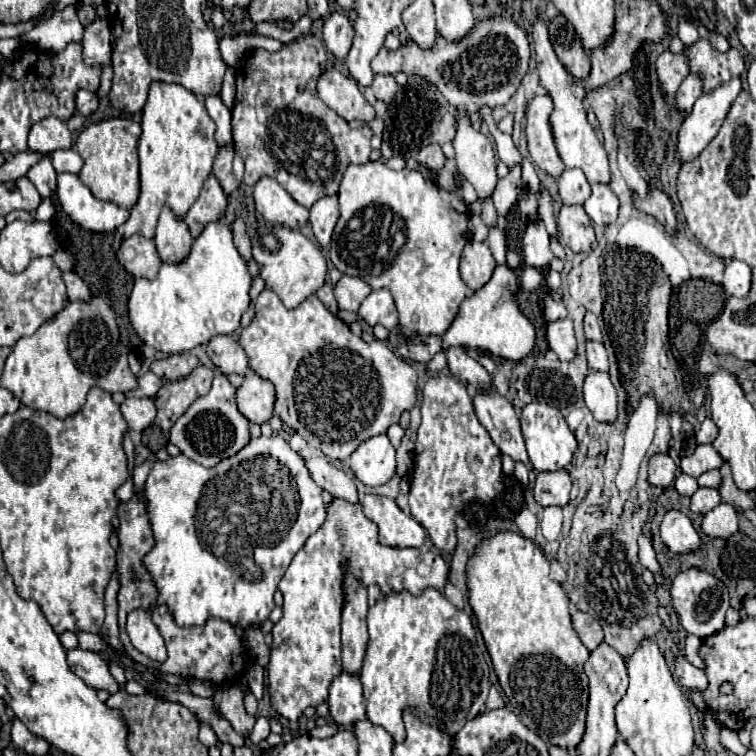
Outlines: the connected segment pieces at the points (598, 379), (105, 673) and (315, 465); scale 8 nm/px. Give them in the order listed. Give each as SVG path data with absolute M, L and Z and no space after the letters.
M593 372L585 378L583 384L585 406L591 410L593 418L601 424L613 424L617 420L617 392L609 380L609 374Z
M69 650L67 652L67 662L69 668L91 688L97 690L107 690L107 692L117 692L119 686L115 682L115 678L109 672L109 662L105 660L105 656L89 652L89 650Z
M323 454L305 458L305 466L307 466L311 478L315 480L315 484L321 486L323 490L327 490L333 498L343 498L343 500L349 500L349 502L357 502L355 482L343 470L329 464Z

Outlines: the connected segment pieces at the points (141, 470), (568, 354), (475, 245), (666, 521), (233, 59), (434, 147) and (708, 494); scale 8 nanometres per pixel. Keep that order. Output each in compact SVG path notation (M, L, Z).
M145 462L141 466L137 466L133 470L133 484L135 484L135 492L139 492L147 480L147 474L149 474L149 468L151 468L151 462Z
M557 320L547 326L547 342L551 350L559 356L559 360L569 362L577 356L577 340L575 340L575 330L573 330L573 320Z
M467 242L461 254L461 278L471 290L485 286L495 270L495 258L485 242Z
M665 514L661 522L661 540L675 554L695 552L701 546L699 534L693 530L691 520L685 514Z
M225 34L219 40L221 58L231 68L239 68L245 62L245 50L251 52L255 48L277 52L283 48L283 44L279 40L259 36L259 34Z
M431 144L427 148L421 148L416 160L429 168L441 168L445 162L445 156L443 156L439 144Z
M699 488L693 496L691 496L691 510L699 512L699 514L707 514L709 510L713 510L717 504L721 502L719 492L715 488Z

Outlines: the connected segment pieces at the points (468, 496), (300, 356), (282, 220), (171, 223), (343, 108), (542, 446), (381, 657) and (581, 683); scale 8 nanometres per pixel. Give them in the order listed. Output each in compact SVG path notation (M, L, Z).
M447 374L431 376L421 398L421 426L417 430L409 506L425 528L433 546L449 564L455 552L455 514L469 502L491 502L501 490L501 452L473 412L467 386Z
M265 288L255 300L255 316L239 336L241 348L247 352L249 366L267 378L277 390L275 412L277 416L301 434L309 446L319 448L325 456L343 460L363 440L385 434L391 424L397 424L405 410L411 410L417 402L417 374L401 358L397 358L383 342L371 344L355 336L345 322L331 314L317 296L309 296L297 310L287 310L279 296Z
M263 176L253 186L253 198L257 212L271 224L283 224L289 228L301 228L309 220L309 210L299 206L289 192L281 188L275 178Z
M163 206L157 232L155 232L155 246L163 262L183 260L189 254L193 244L193 236L183 218L177 218L169 206Z
M327 68L325 76L317 82L317 90L319 98L347 122L371 122L377 118L373 106L357 88L357 82L343 76L335 68Z
M539 402L527 404L521 412L521 430L523 430L525 446L535 472L555 472L565 468L571 462L573 452L577 448L577 440L569 430L563 414L557 408L549 404L539 404Z
M425 588L419 596L407 590L387 594L383 600L377 600L375 606L369 608L367 624L369 644L363 668L359 672L363 682L367 718L373 724L383 726L393 736L393 740L403 740L401 712L405 708L417 712L429 724L445 728L449 734L455 734L461 724L467 724L485 712L485 698L489 692L489 666L477 646L471 616L449 604L439 590Z
M499 530L493 538L483 538L467 562L469 604L477 616L499 684L523 724L549 746L577 746L585 734L589 692L583 664L589 658L589 650L581 644L571 626L567 594L549 572L549 560L535 542L525 540L513 530Z

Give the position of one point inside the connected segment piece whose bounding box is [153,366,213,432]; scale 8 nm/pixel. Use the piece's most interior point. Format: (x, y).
(172, 401)

